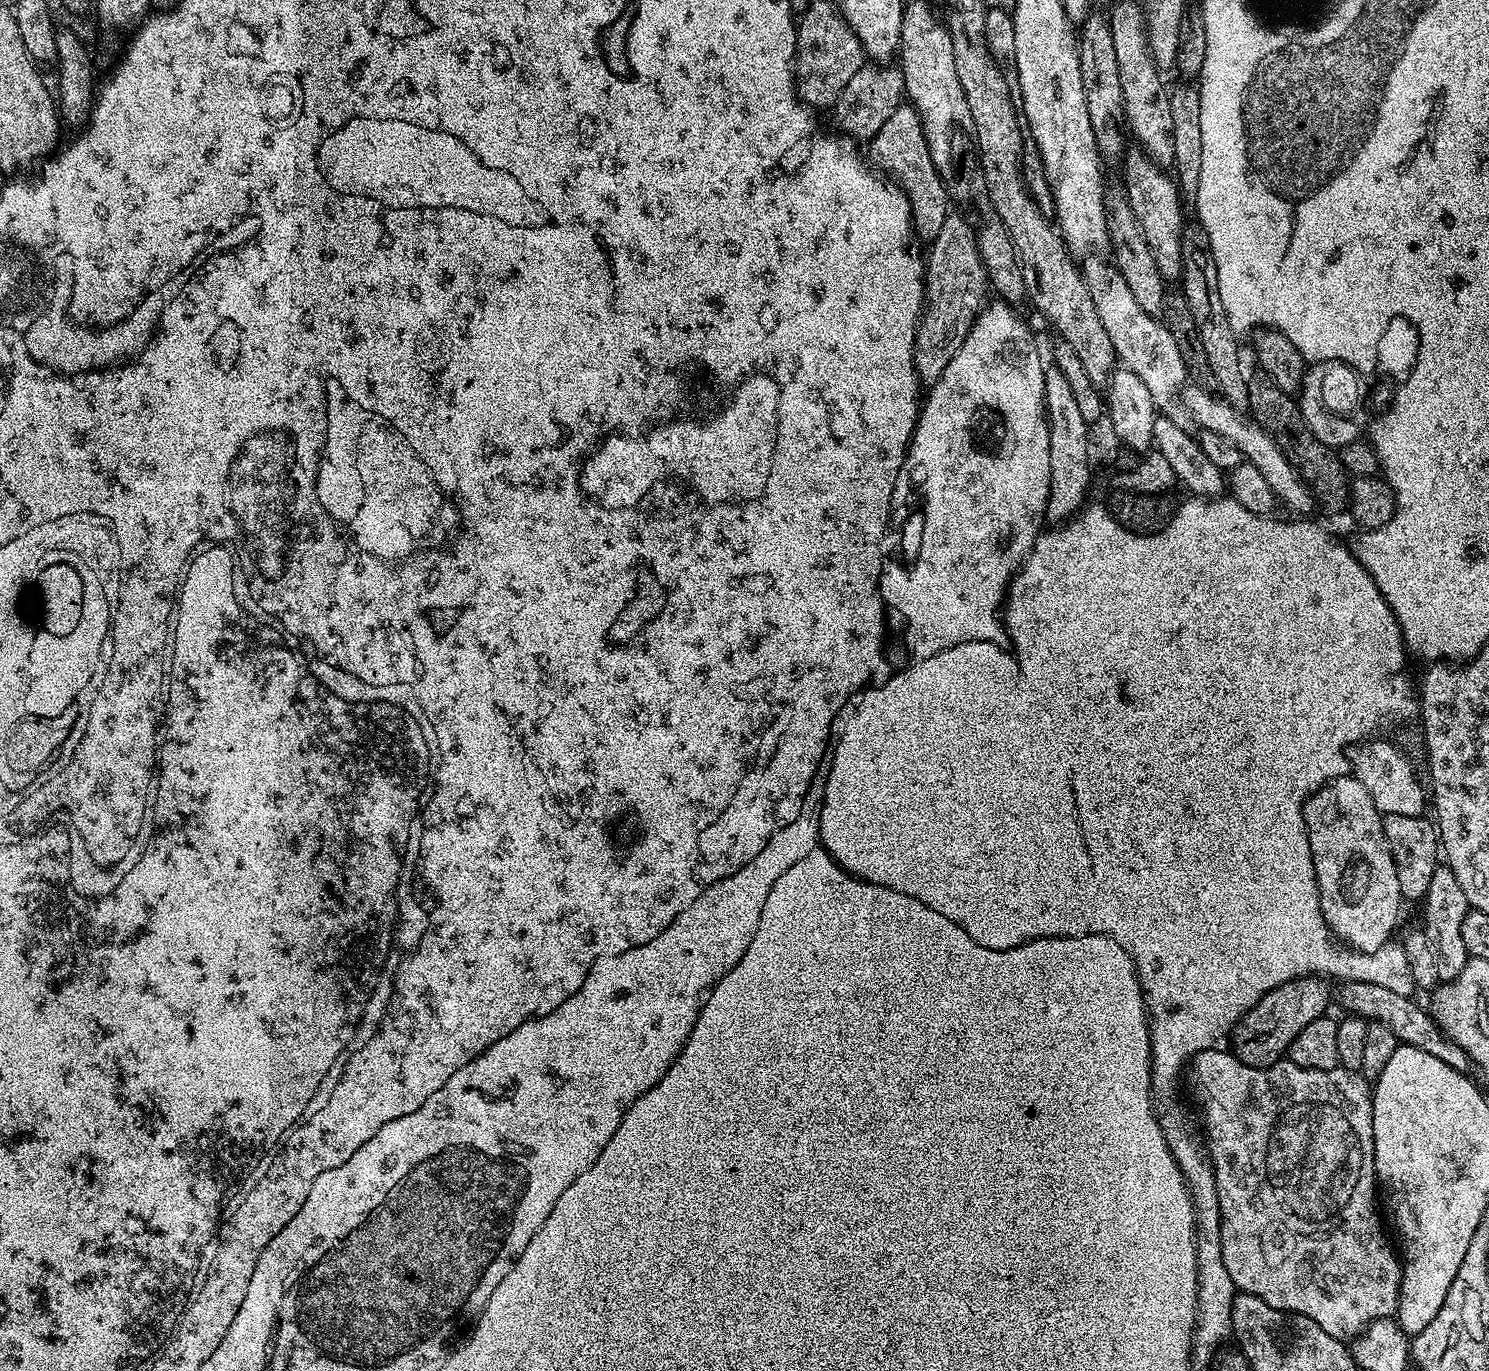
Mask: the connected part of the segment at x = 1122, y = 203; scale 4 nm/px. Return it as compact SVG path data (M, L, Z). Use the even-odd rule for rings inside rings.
M1109 187L1104 194L1106 206L1106 226L1108 227L1108 244L1112 248L1111 263L1122 274L1126 286L1130 286L1130 294L1146 314L1159 317L1165 311L1166 282L1158 270L1158 262L1154 262L1154 254L1142 235L1142 226L1138 226L1138 218L1134 218L1134 210L1130 210L1128 193L1123 187Z

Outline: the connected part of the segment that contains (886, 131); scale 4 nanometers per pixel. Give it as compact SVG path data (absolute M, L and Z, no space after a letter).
M901 103L900 107L894 110L894 114L890 114L886 122L882 122L882 130L872 136L870 147L871 163L883 175L895 180L900 189L908 195L915 235L921 241L931 242L938 230L942 230L942 222L946 222L950 214L950 197L948 187L944 185L943 178L930 158L930 146L924 137L924 124L911 103Z

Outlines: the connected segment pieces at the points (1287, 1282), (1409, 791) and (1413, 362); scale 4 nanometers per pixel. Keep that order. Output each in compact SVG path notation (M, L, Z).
M1219 1047L1207 1048L1205 1052L1199 1052L1197 1056L1192 1057L1190 1067L1186 1072L1186 1080L1192 1083L1192 1092L1196 1095L1198 1103L1204 1107L1204 1124L1202 1120L1202 1136L1206 1141L1206 1151L1208 1158L1212 1162L1214 1170L1214 1178L1218 1186L1218 1206L1222 1210L1222 1262L1226 1265L1226 1270L1230 1273L1230 1282L1234 1282L1234 1286L1241 1292L1246 1294L1254 1294L1258 1298L1262 1298L1262 1302L1266 1302L1266 1306L1274 1306L1274 1310L1282 1310L1283 1312L1293 1312L1294 1314L1302 1314L1306 1318L1310 1318L1310 1322L1318 1322L1318 1326L1322 1326L1322 1330L1326 1330L1326 1334L1330 1334L1335 1340L1345 1342L1351 1341L1353 1338L1361 1335L1367 1326L1375 1325L1377 1320L1387 1320L1396 1311L1396 1303L1400 1297L1400 1270L1402 1260L1399 1255L1396 1256L1388 1249L1388 1244L1384 1241L1384 1228L1380 1225L1380 1212L1376 1209L1376 1200L1378 1204L1378 1185L1376 1182L1376 1163L1374 1162L1374 1126L1372 1125L1372 1088L1369 1081L1365 1080L1360 1072L1350 1072L1347 1068L1338 1067L1334 1070L1310 1070L1298 1066L1290 1059L1282 1059L1274 1066L1269 1068L1255 1068L1254 1066L1246 1066L1246 1062L1242 1062L1231 1051L1225 1050L1220 1052Z
M1369 738L1348 749L1348 762L1351 775L1356 777L1362 786L1366 786L1374 806L1384 816L1390 814L1410 814L1423 816L1424 800L1426 804L1426 784L1416 777L1416 768L1408 761L1408 756L1400 748L1395 748L1388 738Z
M1394 314L1383 324L1383 329L1378 330L1372 356L1367 356L1364 362L1353 362L1344 360L1342 354L1334 362L1334 368L1338 377L1348 378L1348 394L1354 398L1356 409L1387 411L1398 404L1401 392L1408 389L1408 379L1416 376L1422 348L1422 329L1416 325L1415 318L1410 314Z

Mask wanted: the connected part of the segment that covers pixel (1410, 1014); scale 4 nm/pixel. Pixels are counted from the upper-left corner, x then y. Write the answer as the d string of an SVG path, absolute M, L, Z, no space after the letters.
M1352 978L1348 985L1341 992L1338 992L1338 1004L1345 1009L1348 1014L1361 1016L1363 1020L1378 1024L1388 1024L1390 1030L1394 1030L1397 1041L1402 1044L1409 1044L1418 1050L1426 1050L1426 1054L1434 1054L1434 1058L1442 1058L1446 1066L1454 1066L1454 1070L1465 1074L1473 1071L1472 1059L1454 1041L1445 1036L1429 1009L1419 1008L1408 996L1403 996L1400 992L1395 992L1392 988L1387 988L1384 984L1375 984L1372 978Z

